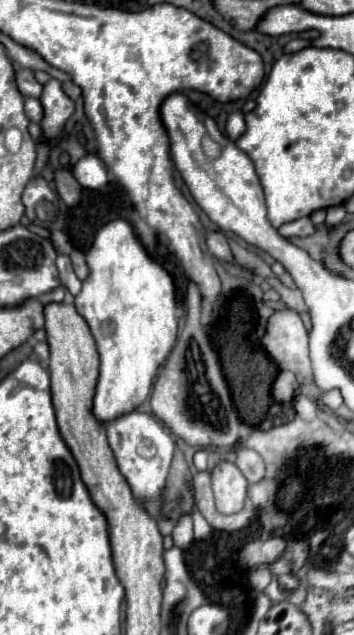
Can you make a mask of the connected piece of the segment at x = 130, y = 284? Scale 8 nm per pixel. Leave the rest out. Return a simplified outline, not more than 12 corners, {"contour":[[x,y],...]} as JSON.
{"contour":[[125,219],[97,231],[75,307],[101,361],[93,413],[147,399],[175,285]]}

